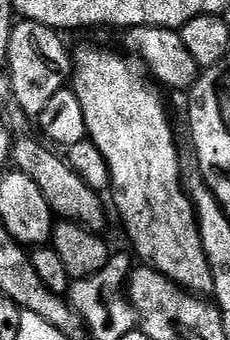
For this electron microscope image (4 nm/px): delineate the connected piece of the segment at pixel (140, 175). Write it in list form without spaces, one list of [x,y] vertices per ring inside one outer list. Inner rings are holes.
[[[85,44],[82,46],[81,49],[78,50],[78,52],[74,51],[72,53],[72,56],[71,56],[71,87],[73,89],[73,92],[79,98],[79,106],[83,106],[83,118],[87,122],[88,139],[93,140],[95,142],[95,146],[99,146],[99,154],[103,154],[103,158],[107,158],[107,170],[111,170],[111,182],[109,183],[109,186],[111,189],[111,197],[113,196],[113,204],[115,207],[117,207],[118,214],[121,215],[121,224],[123,227],[125,227],[125,232],[127,235],[129,235],[129,240],[131,243],[133,243],[133,248],[135,251],[137,251],[138,258],[141,259],[138,261],[140,261],[140,263],[144,265],[144,267],[153,268],[155,271],[157,271],[159,274],[163,274],[169,280],[174,280],[175,283],[177,283],[177,285],[180,288],[185,289],[185,291],[187,292],[192,292],[202,298],[212,297],[213,296],[213,271],[211,270],[211,266],[207,262],[207,254],[203,250],[203,242],[201,241],[201,234],[197,230],[197,213],[193,207],[192,199],[188,191],[186,191],[186,189],[183,187],[183,180],[181,184],[181,156],[179,153],[177,153],[177,136],[175,133],[173,133],[173,124],[171,121],[169,121],[169,112],[167,109],[165,109],[165,100],[163,97],[160,96],[159,93],[156,92],[156,90],[158,91],[158,89],[154,87],[152,83],[149,83],[150,85],[145,84],[146,77],[142,75],[140,71],[138,71],[139,73],[137,73],[136,70],[133,69],[132,66],[129,65],[128,62],[124,60],[124,58],[126,59],[126,57],[122,55],[120,51],[118,52],[119,53],[112,52],[112,50],[109,48],[100,48],[100,46],[97,44]]]

